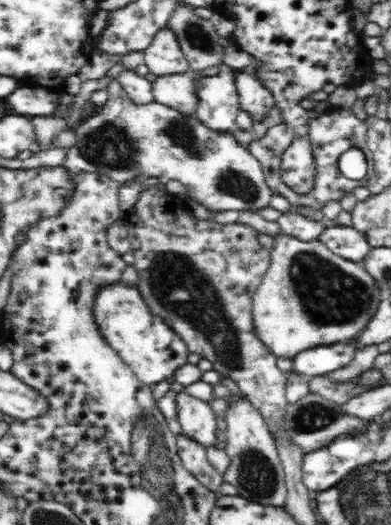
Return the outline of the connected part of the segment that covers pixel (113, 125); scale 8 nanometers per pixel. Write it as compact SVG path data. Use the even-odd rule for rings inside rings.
M121 78L112 79L106 85L108 98L102 109L91 117L81 120L76 128L77 142L67 151L67 158L58 168L66 173L78 171L99 171L107 173L114 181L129 183L136 174L159 176L163 179L179 179L185 183L197 197L199 203L207 207L217 207L228 211L235 209L239 212L250 210L257 212L267 208L274 194L265 180L261 164L244 147L238 144L231 134L223 133L216 136L198 118L186 118L167 105L154 102L145 106L134 106L123 92Z

